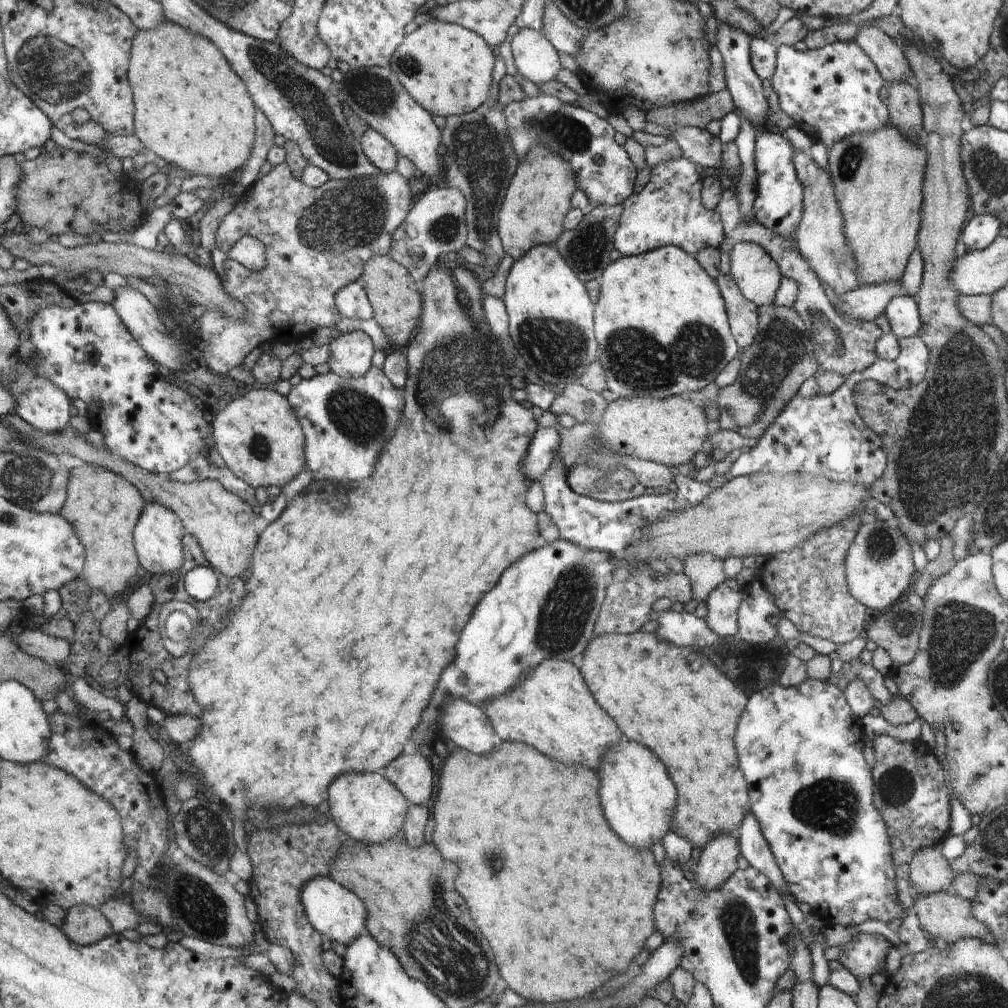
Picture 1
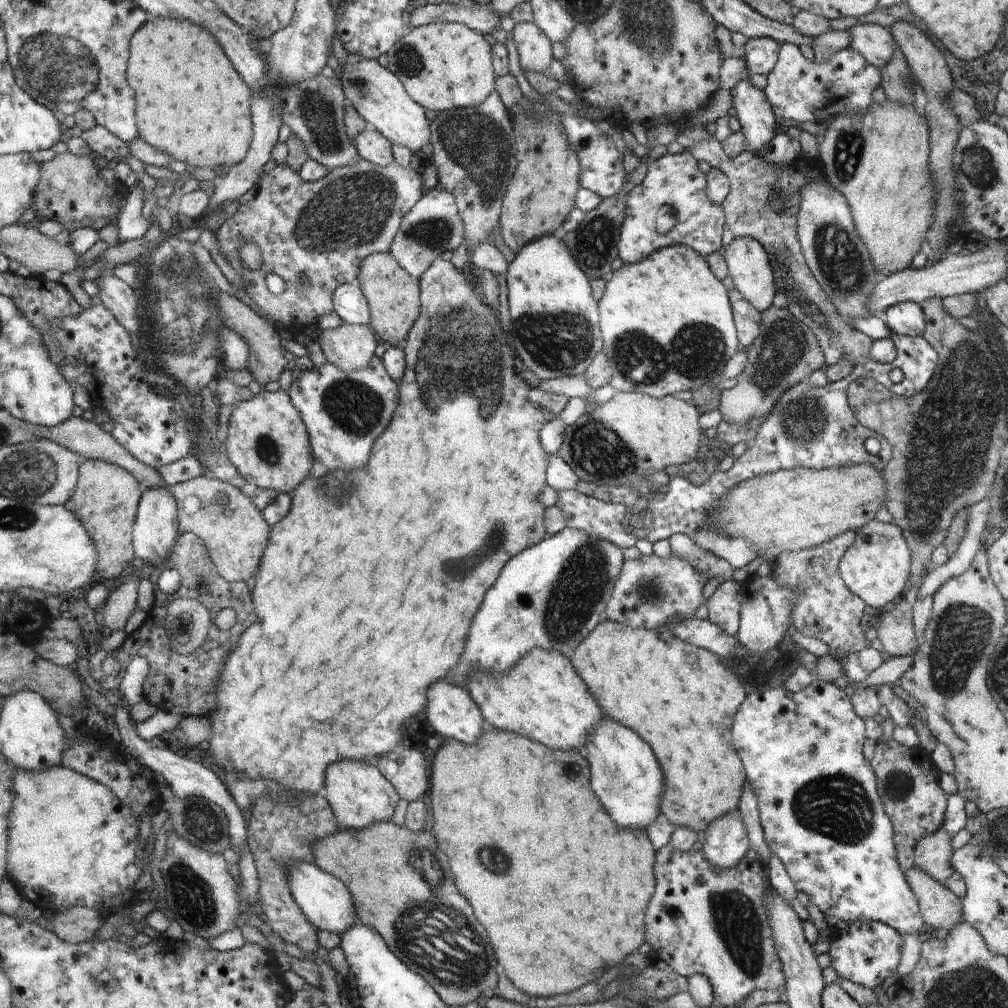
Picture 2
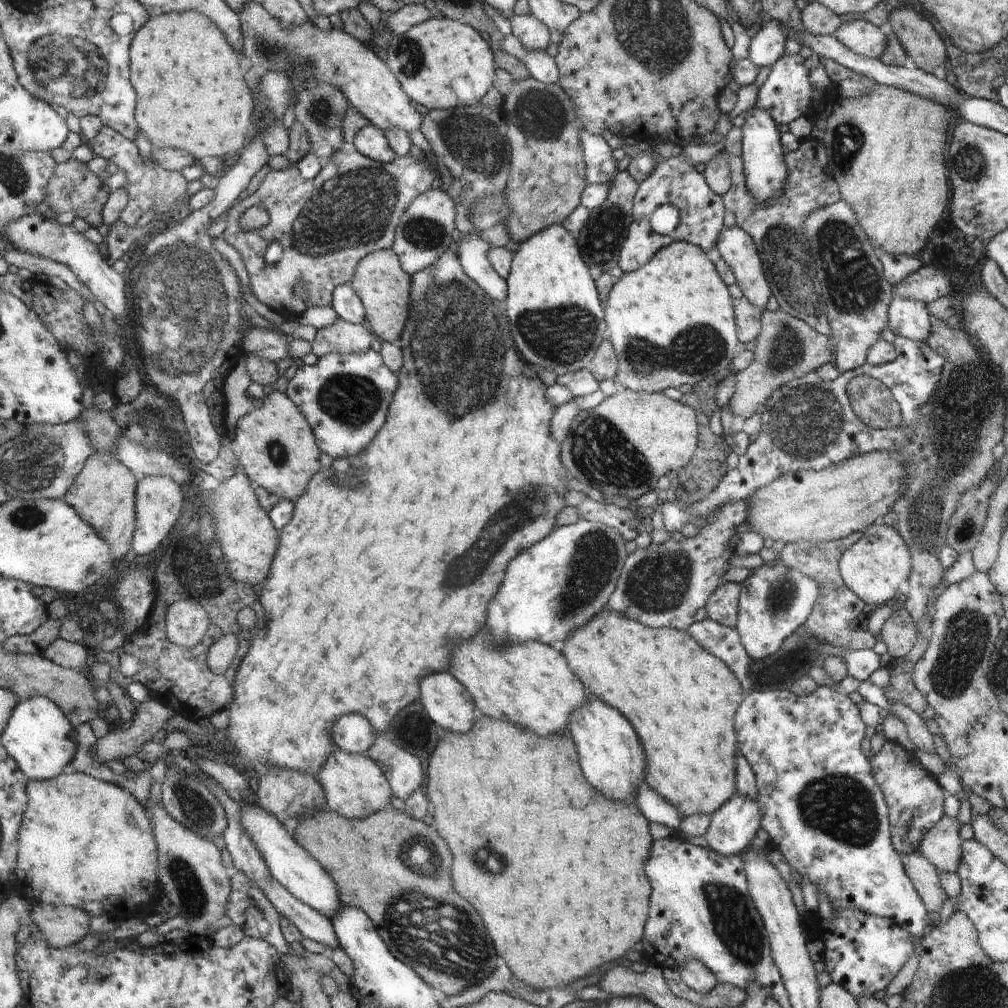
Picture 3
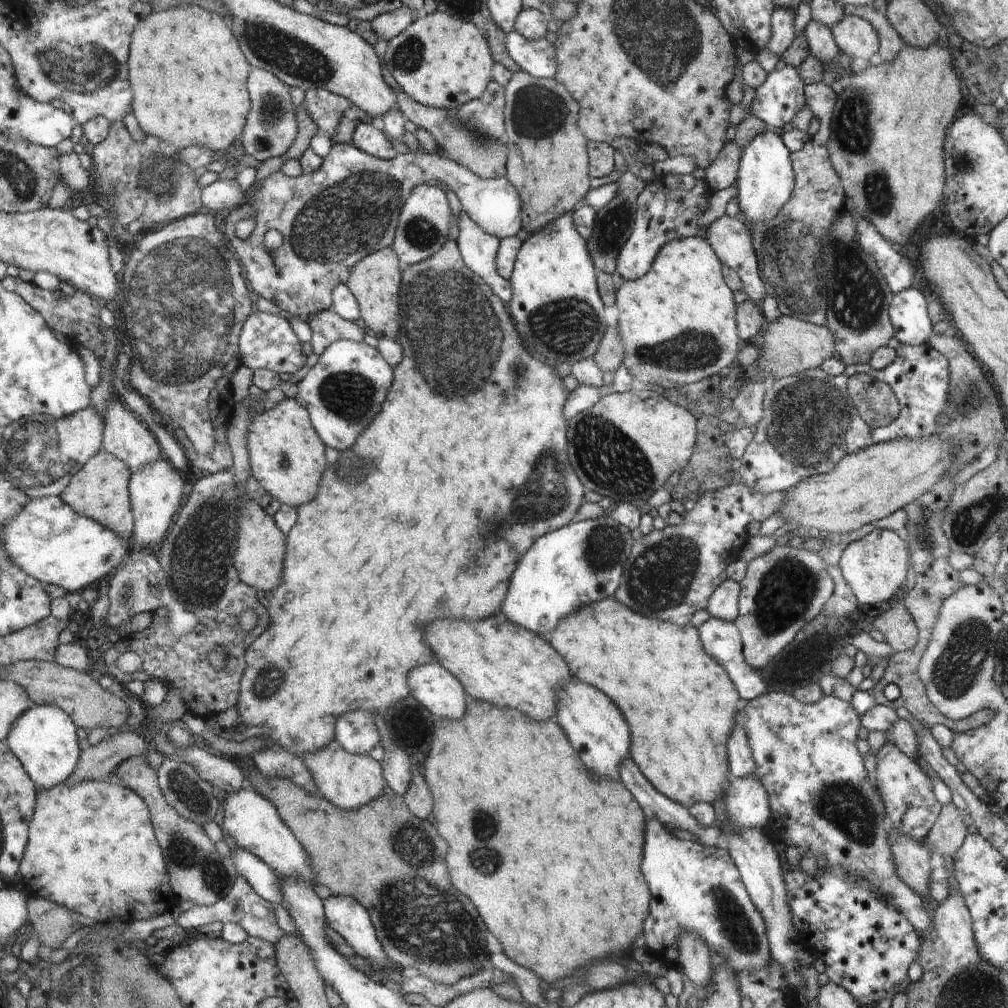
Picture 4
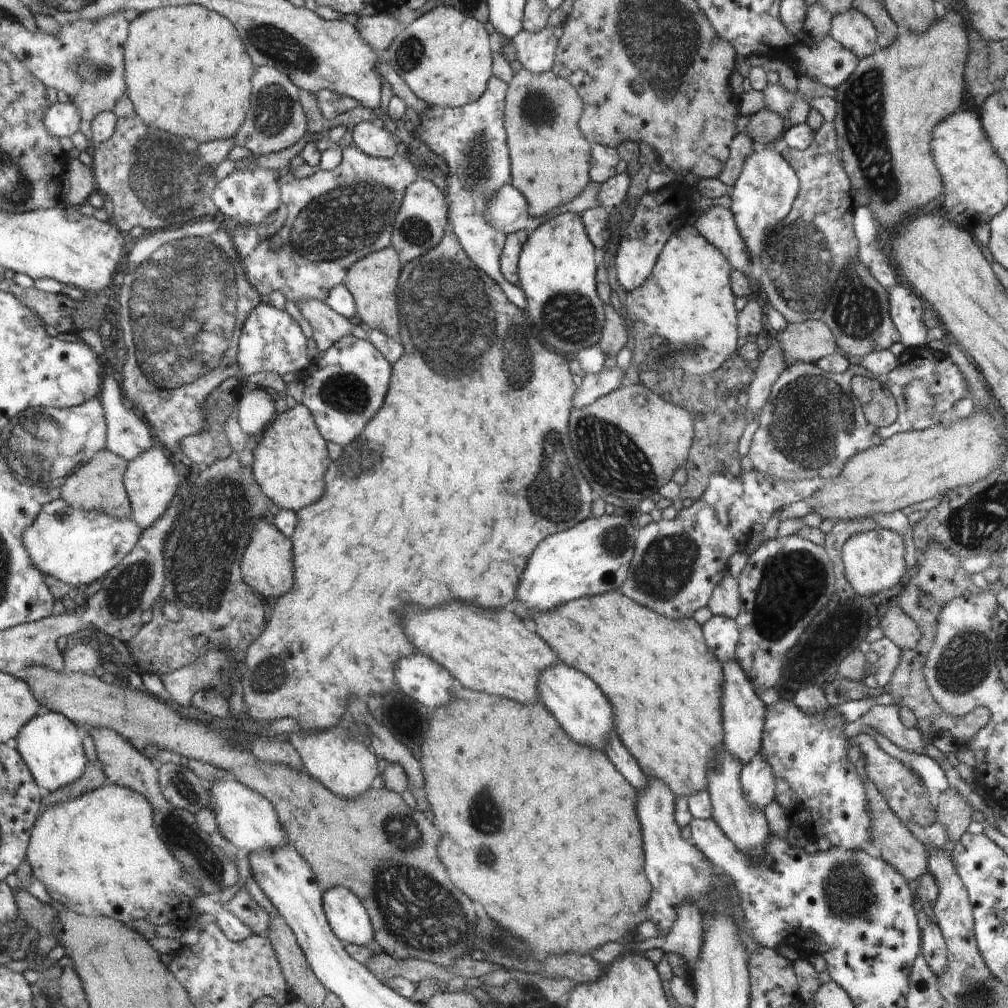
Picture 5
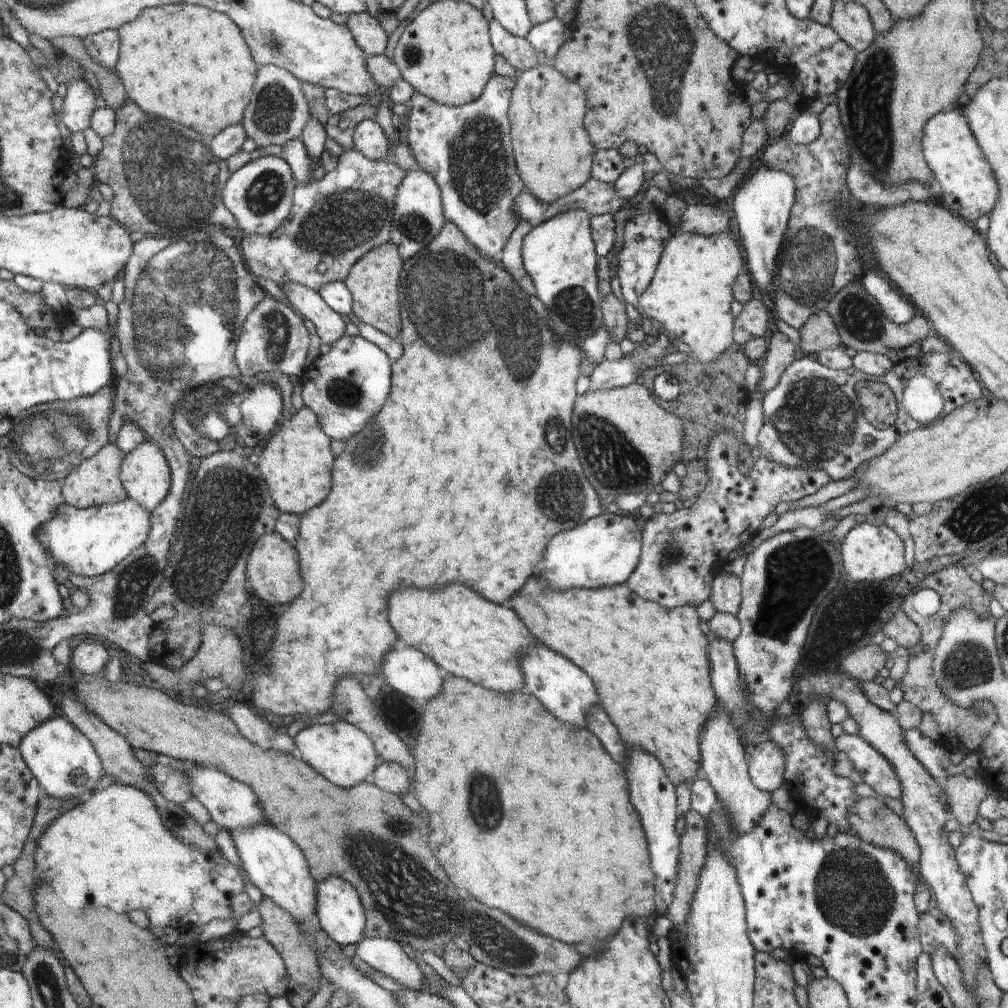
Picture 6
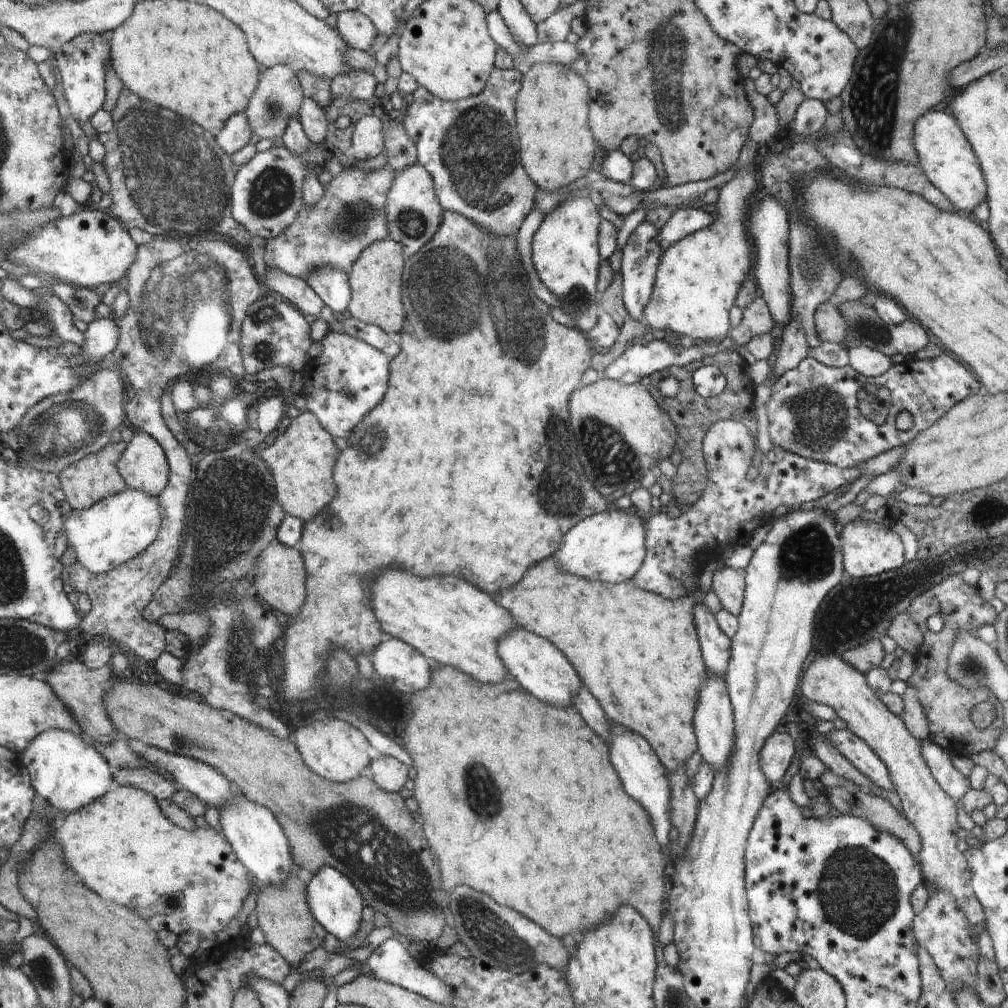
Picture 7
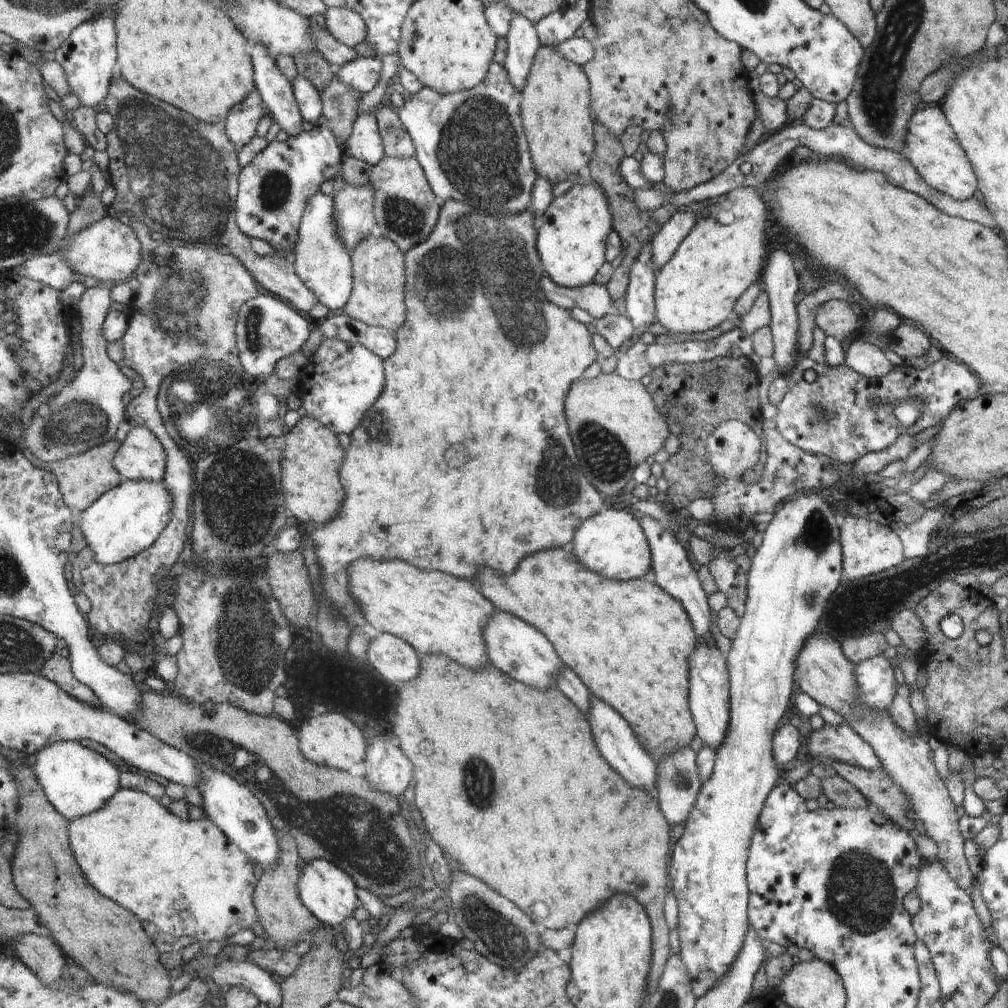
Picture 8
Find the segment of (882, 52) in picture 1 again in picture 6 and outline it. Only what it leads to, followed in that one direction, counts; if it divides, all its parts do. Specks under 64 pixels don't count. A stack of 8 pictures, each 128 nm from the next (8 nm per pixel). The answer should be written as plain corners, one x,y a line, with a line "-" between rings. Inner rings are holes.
834,1
828,25
857,53
866,51
878,36
868,10
855,1

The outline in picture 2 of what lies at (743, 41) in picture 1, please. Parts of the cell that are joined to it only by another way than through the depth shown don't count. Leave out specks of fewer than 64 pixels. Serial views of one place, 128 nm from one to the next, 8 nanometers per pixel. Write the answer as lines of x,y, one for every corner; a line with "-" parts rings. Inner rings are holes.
750,75
731,90
733,96
733,114
738,119
749,150
758,153
773,140
776,123
772,106
766,92
756,88

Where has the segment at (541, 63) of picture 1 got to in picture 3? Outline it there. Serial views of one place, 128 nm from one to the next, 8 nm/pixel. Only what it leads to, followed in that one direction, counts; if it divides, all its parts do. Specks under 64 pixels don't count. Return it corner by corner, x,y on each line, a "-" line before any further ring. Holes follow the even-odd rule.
532,14
513,15
512,33
526,50
546,50
550,42
549,28

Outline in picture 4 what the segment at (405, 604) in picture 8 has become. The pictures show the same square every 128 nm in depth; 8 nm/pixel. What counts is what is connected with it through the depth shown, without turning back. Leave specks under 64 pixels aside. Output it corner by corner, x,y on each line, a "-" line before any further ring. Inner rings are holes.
501,612
482,620
438,620
428,636
435,660
460,681
470,699
520,710
536,722
556,715
556,694
572,674
565,657
545,638
512,624

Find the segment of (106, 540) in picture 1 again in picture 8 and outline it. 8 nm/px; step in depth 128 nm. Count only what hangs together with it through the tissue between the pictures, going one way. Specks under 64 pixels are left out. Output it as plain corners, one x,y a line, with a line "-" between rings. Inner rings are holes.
116,438
88,452
54,462
51,465
50,470
58,477
67,504
77,513
86,512
86,509
97,503
102,496
127,481
127,478
118,470
114,460
122,446
123,442

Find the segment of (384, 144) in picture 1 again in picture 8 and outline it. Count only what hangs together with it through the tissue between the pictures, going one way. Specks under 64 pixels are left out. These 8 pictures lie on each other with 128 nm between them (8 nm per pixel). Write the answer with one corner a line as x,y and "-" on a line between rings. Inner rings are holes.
374,111
361,113
356,117
350,138
346,141
345,153
372,166
384,158
382,137
378,134

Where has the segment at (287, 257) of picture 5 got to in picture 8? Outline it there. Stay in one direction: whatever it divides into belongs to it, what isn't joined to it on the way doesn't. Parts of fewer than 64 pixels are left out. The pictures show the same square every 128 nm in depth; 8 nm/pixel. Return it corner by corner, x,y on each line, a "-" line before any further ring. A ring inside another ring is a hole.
347,183
333,196
334,220
338,238
352,250
366,234
376,232
374,220
374,190
370,183
353,186

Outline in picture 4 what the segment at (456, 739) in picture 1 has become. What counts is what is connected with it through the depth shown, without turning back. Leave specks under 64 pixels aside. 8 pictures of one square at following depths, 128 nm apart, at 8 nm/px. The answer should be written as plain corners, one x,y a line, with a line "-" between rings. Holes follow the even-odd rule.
438,661
412,668
408,683
412,695
436,719
460,720
466,714
469,697
460,681

